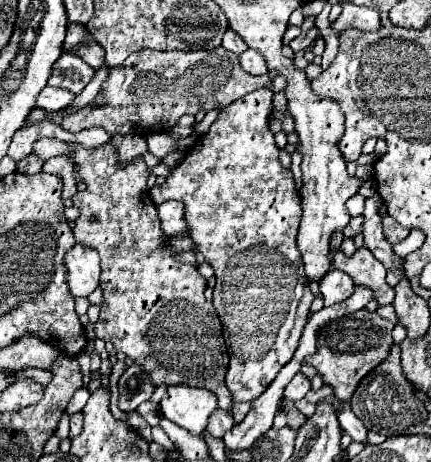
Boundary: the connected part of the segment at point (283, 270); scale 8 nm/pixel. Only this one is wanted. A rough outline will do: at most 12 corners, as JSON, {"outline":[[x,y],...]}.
{"outline":[[271,90],[151,188],[215,270],[233,402],[293,358],[315,298]]}

